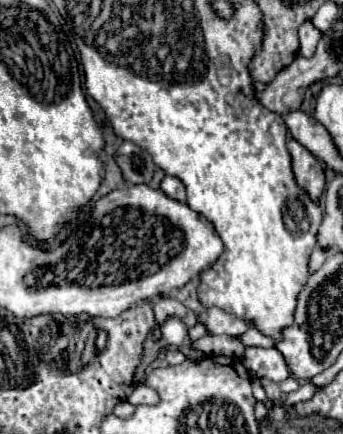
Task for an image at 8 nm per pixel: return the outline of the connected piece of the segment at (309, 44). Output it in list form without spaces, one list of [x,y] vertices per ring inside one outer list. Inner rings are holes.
[[[306,21],[306,23],[302,23],[298,35],[300,35],[300,55],[302,57],[312,57],[314,49],[316,49],[316,43],[320,41],[322,33],[312,25],[312,21]]]

